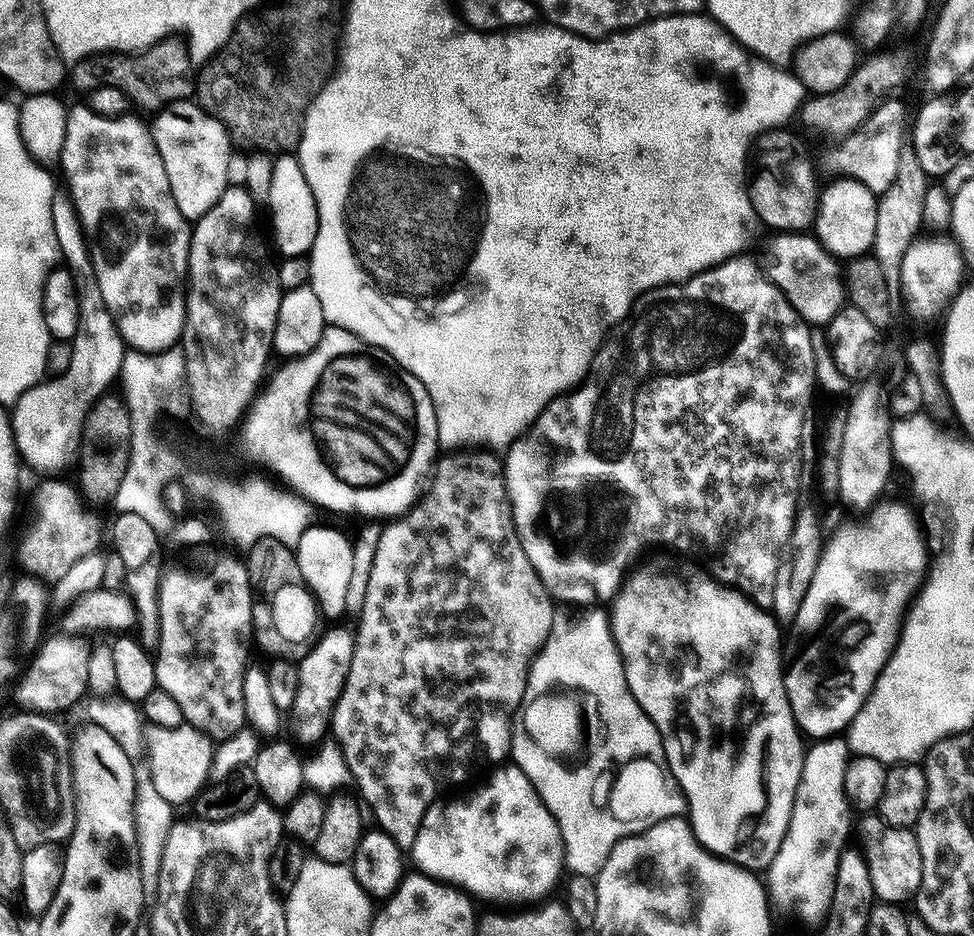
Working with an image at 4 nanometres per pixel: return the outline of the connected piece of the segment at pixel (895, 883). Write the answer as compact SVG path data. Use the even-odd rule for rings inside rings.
M876 814L865 815L863 820L858 844L870 870L873 897L885 904L897 906L903 905L903 900L911 901L922 882L922 854L918 850L915 831L890 826Z

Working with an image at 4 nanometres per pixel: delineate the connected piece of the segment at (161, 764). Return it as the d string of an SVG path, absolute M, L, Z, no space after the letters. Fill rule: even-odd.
M185 722L177 728L149 727L146 732L146 763L158 794L173 806L195 801L214 772L214 741Z

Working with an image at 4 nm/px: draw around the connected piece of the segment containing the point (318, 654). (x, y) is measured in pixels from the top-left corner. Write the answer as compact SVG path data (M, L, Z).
M351 627L332 628L324 637L322 636L309 647L303 660L299 661L300 677L294 705L294 713L296 712L296 720L300 723L301 734L309 736L312 740L318 739L323 732L325 735L329 727L332 707L336 704L340 690L346 682L346 674L350 670L350 662L356 645L356 637Z

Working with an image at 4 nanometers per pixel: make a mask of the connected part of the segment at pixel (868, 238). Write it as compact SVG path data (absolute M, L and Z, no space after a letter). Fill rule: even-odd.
M832 178L828 185L823 185L816 205L816 223L814 235L825 251L836 258L863 256L873 251L875 242L875 222L878 196L867 189L862 182L847 178Z

